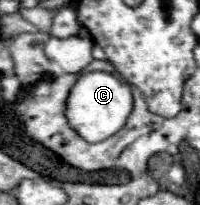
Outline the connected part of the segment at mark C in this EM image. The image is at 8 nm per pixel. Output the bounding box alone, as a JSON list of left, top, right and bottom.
[67,71,133,143]

